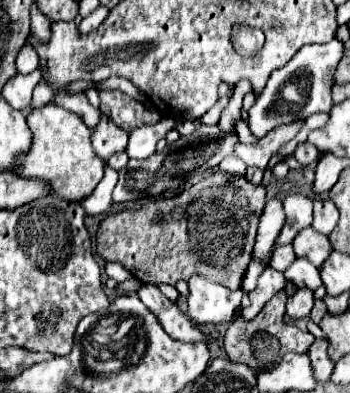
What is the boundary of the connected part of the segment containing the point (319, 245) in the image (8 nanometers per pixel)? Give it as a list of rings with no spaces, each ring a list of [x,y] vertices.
[[[311,227],[301,231],[295,241],[293,241],[293,249],[297,253],[297,257],[311,261],[315,267],[321,267],[321,263],[327,261],[327,255],[331,255],[331,243],[329,237],[319,235],[317,231],[313,231]]]

